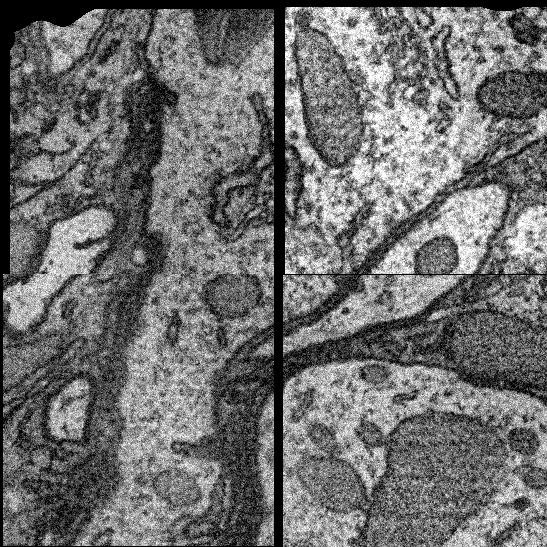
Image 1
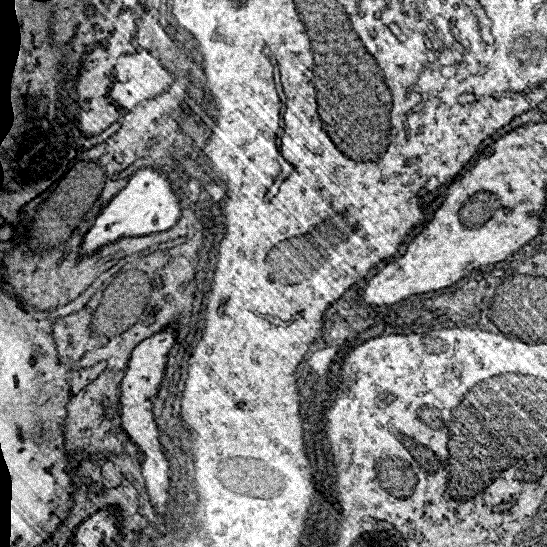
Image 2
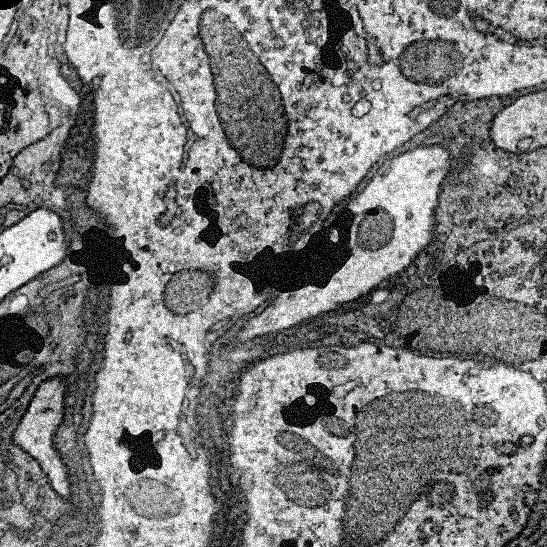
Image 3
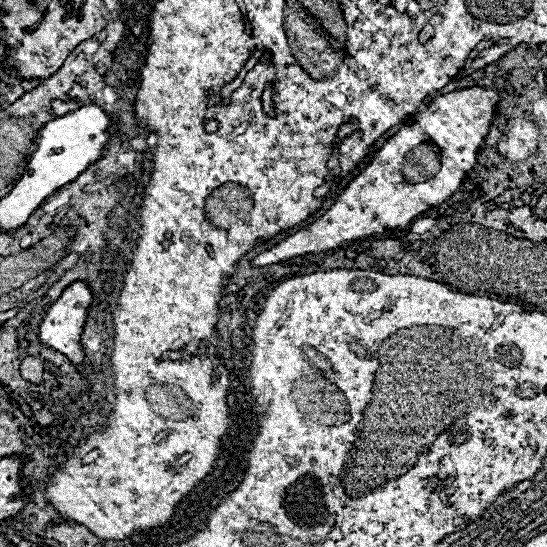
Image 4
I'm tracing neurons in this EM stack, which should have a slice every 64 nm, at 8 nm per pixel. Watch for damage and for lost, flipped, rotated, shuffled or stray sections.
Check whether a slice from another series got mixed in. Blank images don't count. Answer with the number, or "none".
none

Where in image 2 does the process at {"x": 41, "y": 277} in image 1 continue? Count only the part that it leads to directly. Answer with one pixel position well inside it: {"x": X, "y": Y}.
{"x": 149, "y": 205}

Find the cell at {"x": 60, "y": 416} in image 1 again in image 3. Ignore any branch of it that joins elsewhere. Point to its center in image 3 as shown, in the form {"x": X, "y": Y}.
{"x": 37, "y": 435}

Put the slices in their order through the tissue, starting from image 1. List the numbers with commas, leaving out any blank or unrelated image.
1, 4, 3, 2

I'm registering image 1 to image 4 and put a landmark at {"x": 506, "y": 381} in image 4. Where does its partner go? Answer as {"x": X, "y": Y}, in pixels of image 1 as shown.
{"x": 526, "y": 469}

